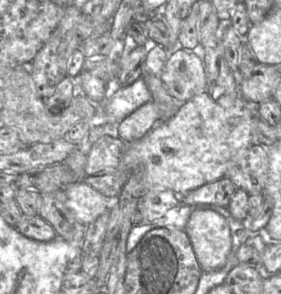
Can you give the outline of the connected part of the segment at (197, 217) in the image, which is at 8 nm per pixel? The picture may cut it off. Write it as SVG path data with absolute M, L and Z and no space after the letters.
M198 207L192 211L184 231L203 272L215 272L224 267L231 250L231 234L222 215Z

